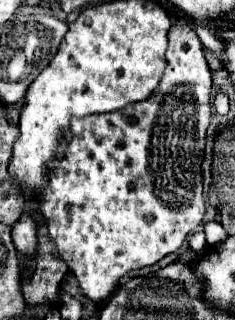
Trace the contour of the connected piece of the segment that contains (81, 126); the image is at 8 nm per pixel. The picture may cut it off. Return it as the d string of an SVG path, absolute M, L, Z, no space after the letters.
M173 24L169 30L169 48L167 48L165 58L167 58L167 68L165 68L165 76L161 78L161 88L157 88L157 92L153 92L153 96L149 96L149 100L141 100L141 104L129 104L129 108L121 108L117 112L107 112L101 116L83 116L83 118L73 120L71 140L67 142L65 156L61 160L57 160L57 164L49 164L49 168L53 168L53 180L49 180L49 188L41 188L41 212L39 214L47 220L47 236L53 242L53 254L69 266L69 270L79 280L83 294L95 304L105 302L117 290L119 280L127 272L139 270L143 266L153 266L163 256L175 252L183 244L185 236L201 224L203 214L205 214L201 164L203 164L203 156L205 156L207 128L211 122L211 86L213 86L211 68L207 66L207 60L203 56L201 42L199 42L195 30L191 30L187 26L179 26L179 24Z

